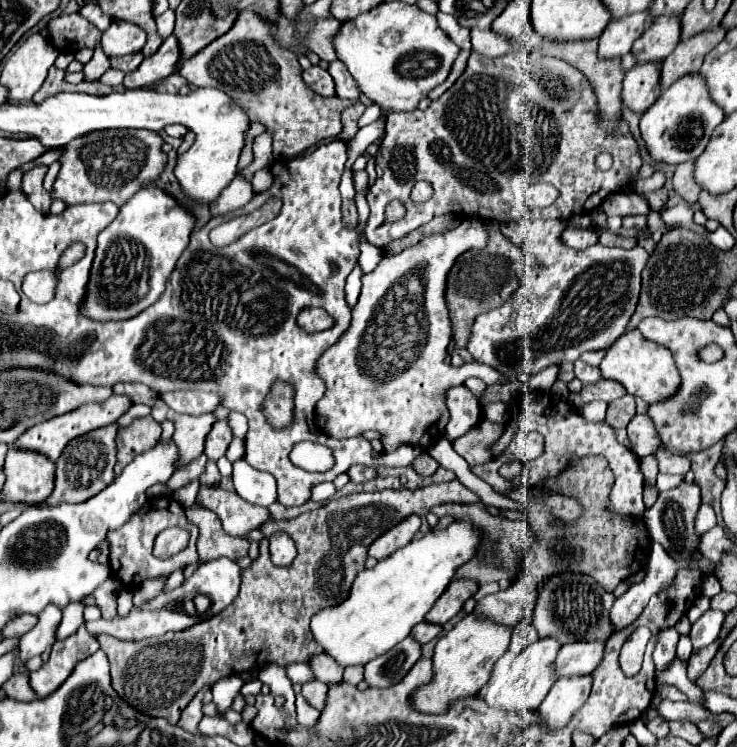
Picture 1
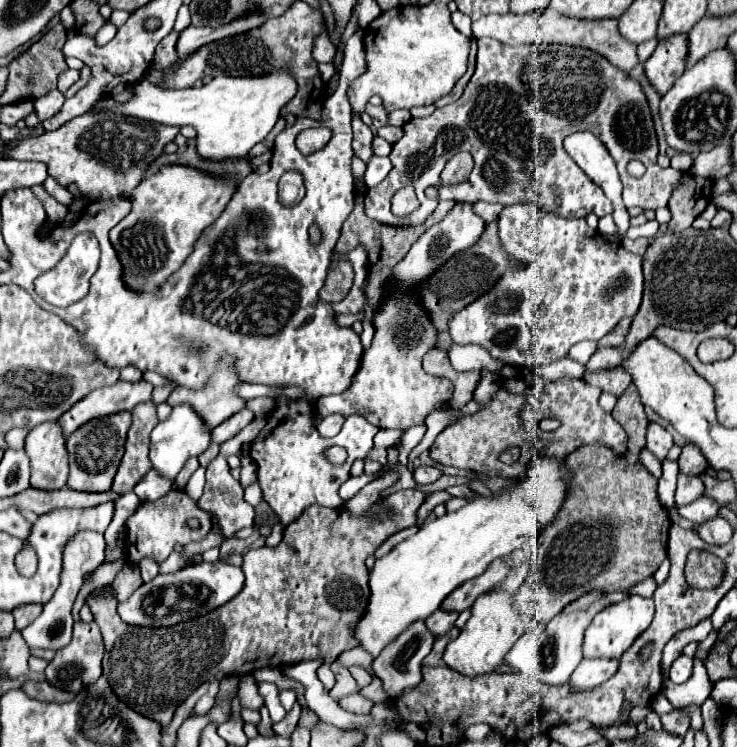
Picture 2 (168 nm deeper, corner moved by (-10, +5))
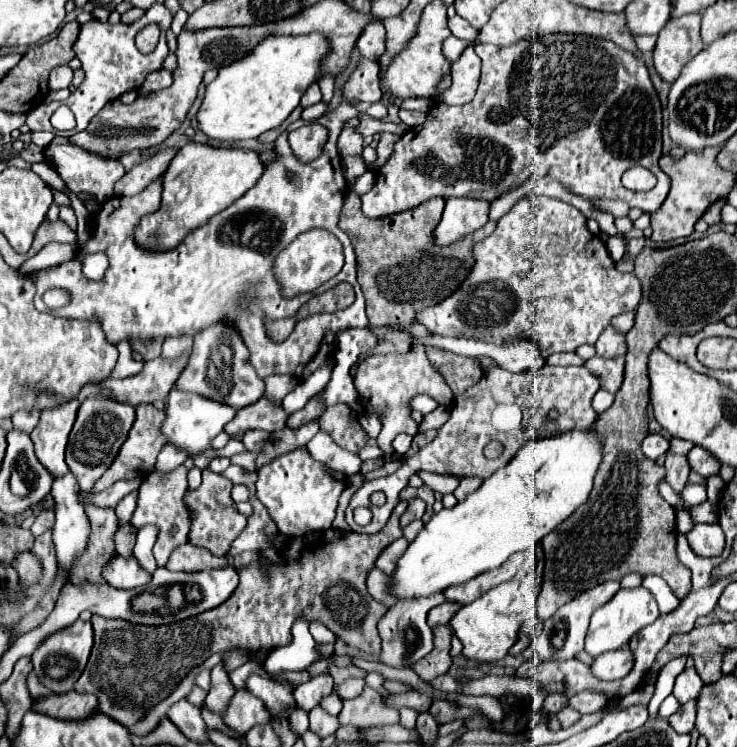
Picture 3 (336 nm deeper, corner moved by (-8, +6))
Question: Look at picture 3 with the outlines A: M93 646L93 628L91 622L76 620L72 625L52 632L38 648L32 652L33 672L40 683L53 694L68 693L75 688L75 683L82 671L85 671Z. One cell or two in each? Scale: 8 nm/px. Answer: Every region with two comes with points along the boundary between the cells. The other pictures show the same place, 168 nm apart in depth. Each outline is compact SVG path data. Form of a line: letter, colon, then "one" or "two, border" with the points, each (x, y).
A: one

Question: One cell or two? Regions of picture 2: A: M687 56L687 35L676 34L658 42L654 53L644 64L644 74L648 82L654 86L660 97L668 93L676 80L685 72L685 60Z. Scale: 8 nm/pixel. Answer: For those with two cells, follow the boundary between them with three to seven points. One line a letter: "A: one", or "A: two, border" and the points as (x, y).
A: one

